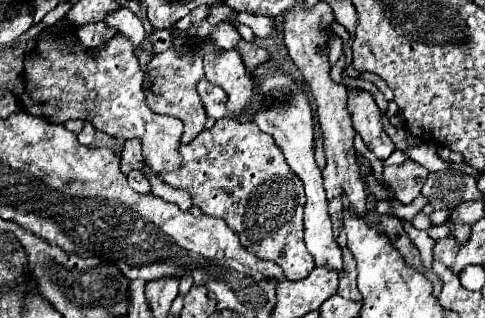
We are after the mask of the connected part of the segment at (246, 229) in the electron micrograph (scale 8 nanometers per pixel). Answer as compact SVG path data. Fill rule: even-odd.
M223 117L191 143L179 145L179 153L181 169L161 173L163 183L189 191L193 205L205 215L221 217L249 253L277 263L287 279L305 279L315 269L315 261L303 243L305 191L273 137L259 131L253 121Z

